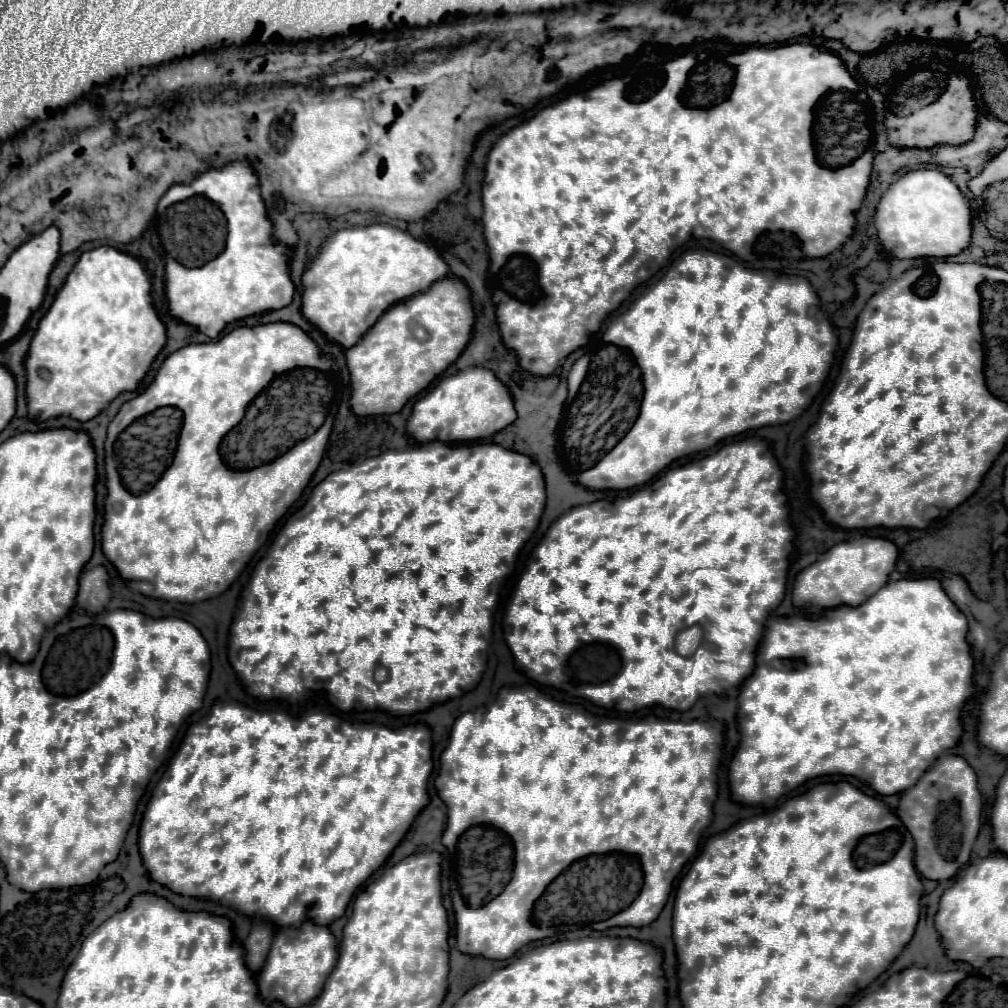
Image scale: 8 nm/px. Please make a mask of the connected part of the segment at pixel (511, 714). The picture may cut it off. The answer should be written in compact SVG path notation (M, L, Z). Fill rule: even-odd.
M525 685L525 686L521 686L521 687L504 687L504 688L503 688L503 689L502 689L502 690L501 690L501 691L500 691L500 693L499 693L499 695L498 695L498 698L497 698L497 700L498 700L498 701L496 701L496 703L492 703L492 705L490 705L490 707L484 707L484 709L476 709L476 711L468 711L468 713L464 713L464 715L462 715L462 717L458 717L458 719L456 719L456 723L454 723L454 725L452 725L452 731L450 731L450 739L448 739L448 745L446 745L446 749L444 749L444 751L442 751L442 755L440 755L440 773L442 773L442 775L440 775L440 773L438 773L438 777L436 777L436 791L438 791L438 793L440 793L440 799L442 799L442 801L444 801L444 802L446 802L446 805L447 805L447 808L448 808L448 810L450 810L450 811L448 811L448 821L446 821L446 829L445 829L445 831L444 831L444 833L443 833L443 836L442 836L442 845L444 845L444 846L445 846L445 847L446 847L446 848L447 848L447 849L448 849L448 850L449 850L449 851L453 851L453 850L454 850L454 859L458 859L458 875L460 875L460 877L458 877L458 885L460 885L460 890L459 890L459 889L455 889L455 890L453 890L453 891L452 891L452 896L451 896L451 898L452 898L452 906L453 906L453 910L454 910L454 915L456 915L456 947L458 947L458 951L460 951L460 953L466 953L466 955L482 955L482 957L486 957L486 959L494 959L494 961L504 961L504 959L510 959L510 957L512 957L512 955L514 955L514 953L516 953L516 951L518 951L518 949L520 949L520 947L524 947L524 945L528 945L528 943L532 943L532 941L540 941L540 940L541 940L541 939L544 939L544 938L547 938L547 937L550 937L550 936L552 936L552 935L553 935L553 934L554 934L554 933L555 933L555 932L556 932L556 930L557 930L557 927L554 927L554 926L552 926L552 927L544 927L544 926L542 926L542 927L540 927L540 926L538 926L538 925L534 925L534 924L533 924L533 923L532 923L532 909L533 909L533 907L534 907L534 901L536 901L536 899L538 899L538 897L540 897L540 895L542 895L542 893L543 893L543 892L544 892L544 891L545 891L545 890L546 890L546 887L547 887L547 886L548 886L548 885L550 885L550 883L551 883L551 882L552 882L552 881L554 881L554 879L556 879L556 877L558 877L558 875L560 875L560 873L562 873L562 871L564 871L564 870L565 870L565 869L567 869L567 868L568 868L568 867L569 867L569 866L570 866L570 865L571 865L571 864L572 864L572 863L573 863L573 862L575 862L575 861L576 861L576 860L579 860L579 859L581 859L581 858L584 858L584 857L586 857L586 856L589 856L589 855L591 855L591 854L602 854L602 853L614 853L614 851L618 851L618 859L620 859L620 861L624 861L624 863L628 863L628 881L616 881L616 891L606 891L606 903L600 903L600 921L602 921L602 923L600 923L600 931L606 931L606 929L610 929L610 927L644 927L644 925L650 925L650 923L652 923L652 921L654 921L654 919L656 919L656 917L658 917L658 915L660 915L660 911L662 911L662 907L664 907L664 903L666 903L666 899L668 899L668 893L670 893L670 889L672 889L672 883L674 883L674 879L676 879L676 877L678 877L678 873L680 873L680 869L682 869L682 867L684 867L684 863L686 863L686 861L688 861L688 859L690 859L690 857L692 857L692 855L694 855L694 851L696 851L696 845L698 845L698 837L700 837L700 831L702 831L702 829L704 829L704 827L706 827L706 825L708 825L708 823L710 823L710 809L712 809L712 803L714 803L714 799L716 799L716 773L714 773L714 767L716 767L716 761L718 761L718 753L720 753L720 745L722 745L722 725L720 725L720 723L712 723L712 725L708 725L708 723L702 723L702 721L664 721L664 719L660 719L660 717L654 717L654 715L648 715L648 717L644 717L644 719L640 719L640 721L632 721L632 719L600 719L600 717L594 717L594 715L590 715L590 713L586 713L586 711L584 711L584 709L582 709L582 707L578 707L578 705L562 705L562 703L556 703L556 701L554 701L554 699L550 699L550 697L546 697L546 695L542 695L542 693L540 693L540 691L538 691L538 689L536 689L536 687L532 687L532 686L528 686L528 685ZM452 779L454 779L454 797L452 797L452 795L450 795L450 793L448 793L448 781L452 781ZM470 825L494 825L494 827L496 827L496 829L492 829L492 827L472 827L472 829L468 829L468 827L470 827ZM506 833L510 833L510 837L514 837L514 845L516 845L516 855L514 855L514 849L512 849L512 841L510 841L510 839L508 839L508 837L506 837Z

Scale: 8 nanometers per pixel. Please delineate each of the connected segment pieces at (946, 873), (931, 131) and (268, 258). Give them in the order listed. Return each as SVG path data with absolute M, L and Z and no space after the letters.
M958 755L940 757L920 781L900 795L898 817L914 837L914 867L930 881L948 881L968 861L972 843L980 829L982 797L976 785L976 773Z
M952 77L944 93L930 105L914 111L908 117L886 115L886 137L892 147L898 149L930 149L934 145L962 145L968 143L974 135L976 125L976 107L972 91L966 77Z
M236 161L222 169L210 169L190 185L172 185L158 203L158 235L166 251L164 291L168 313L196 329L206 337L216 339L232 321L246 319L264 311L282 309L292 301L294 285L288 275L290 249L270 239L272 223L266 217L260 199L258 177L248 163Z

